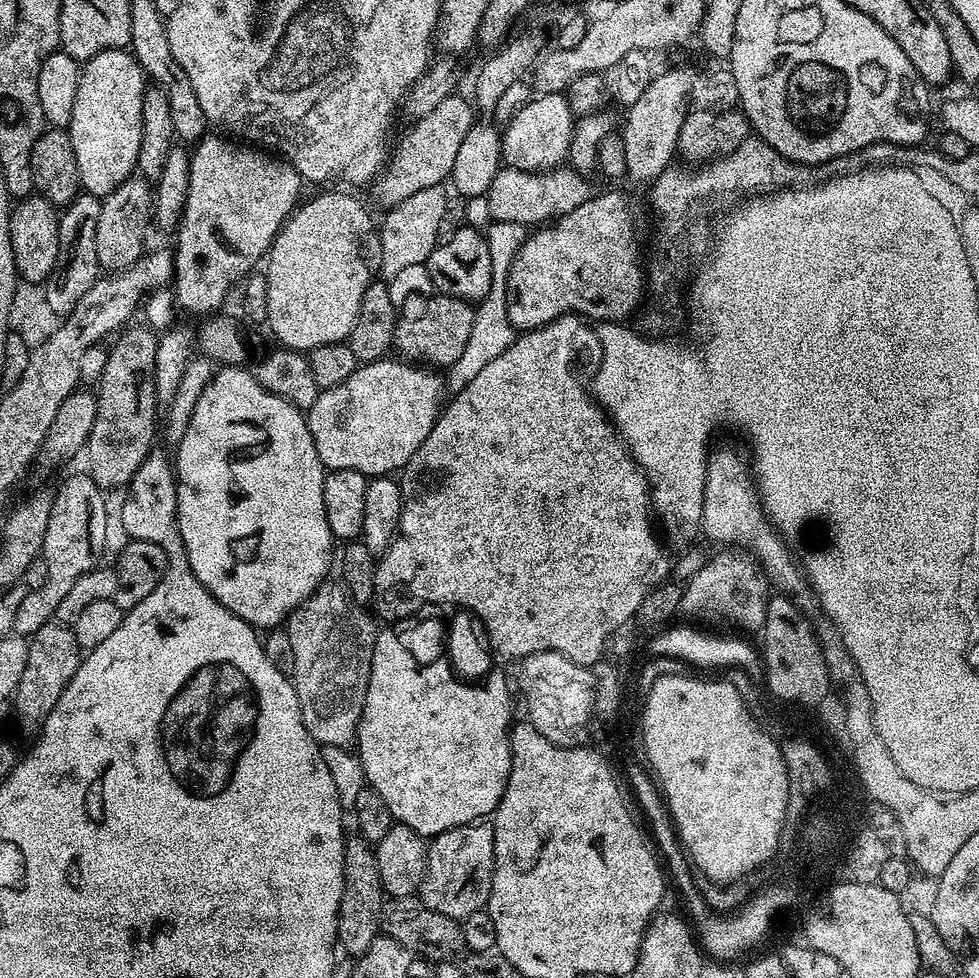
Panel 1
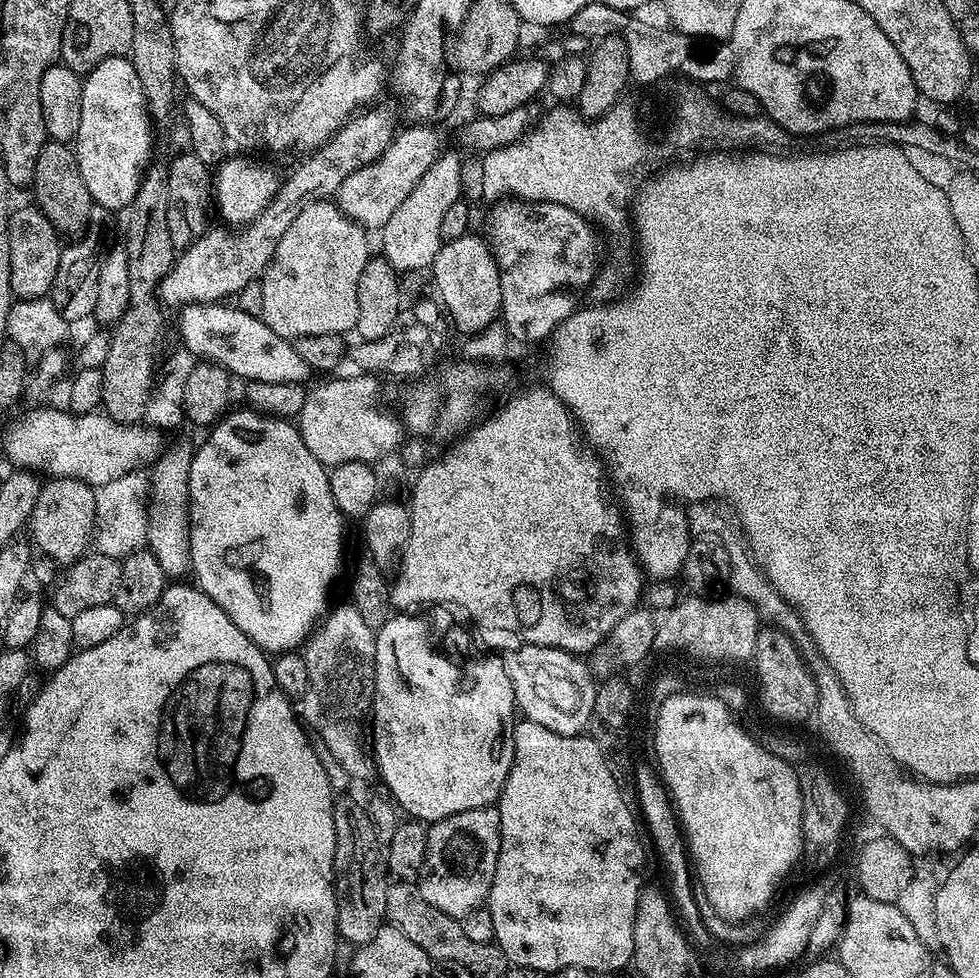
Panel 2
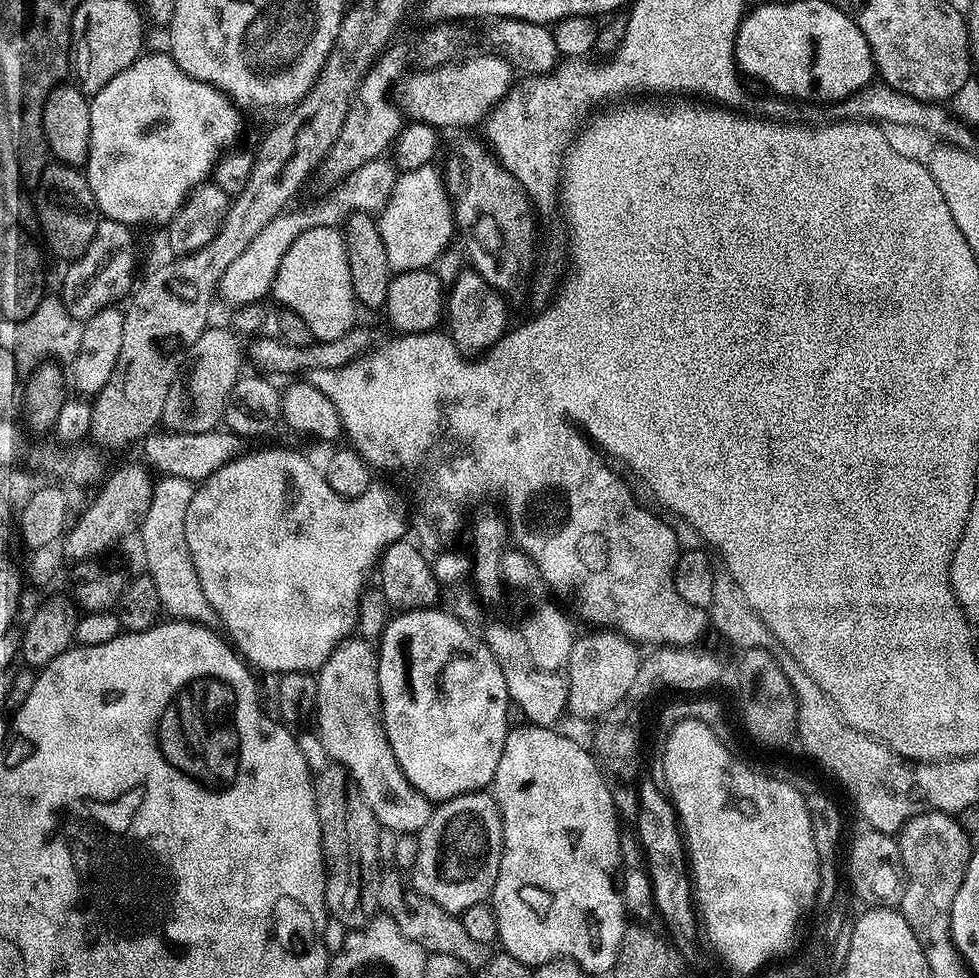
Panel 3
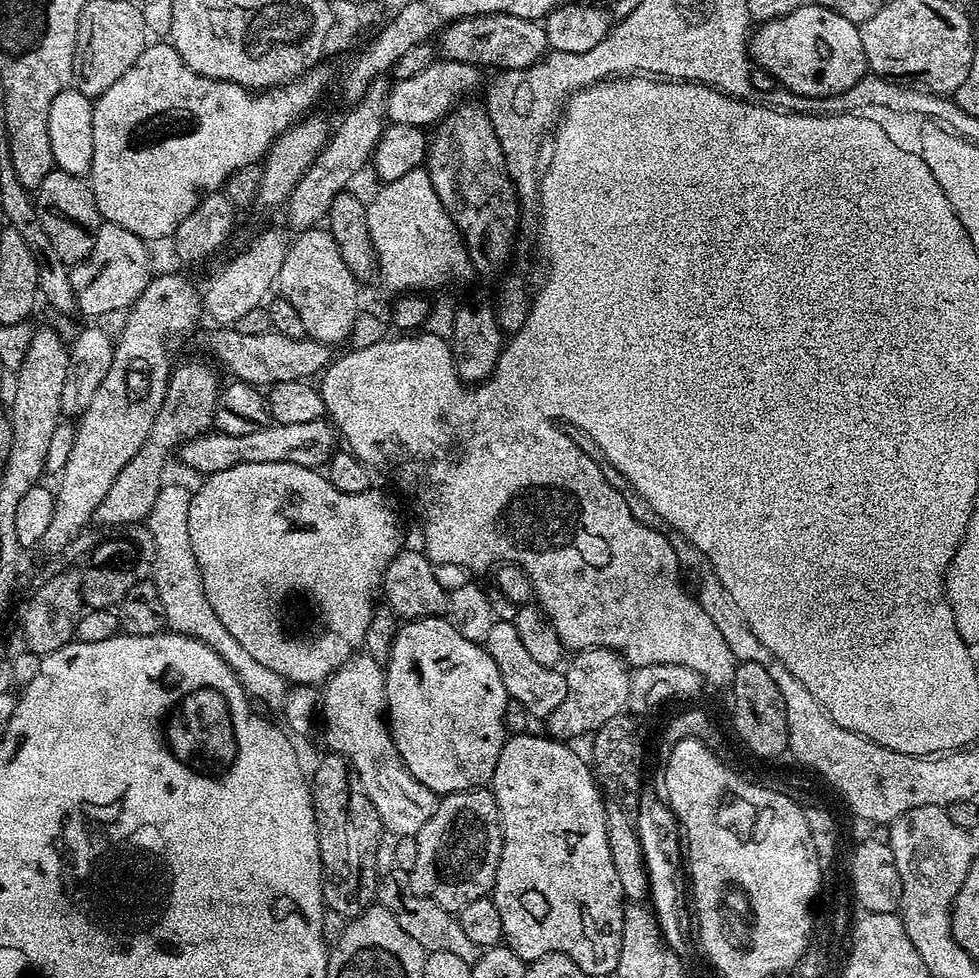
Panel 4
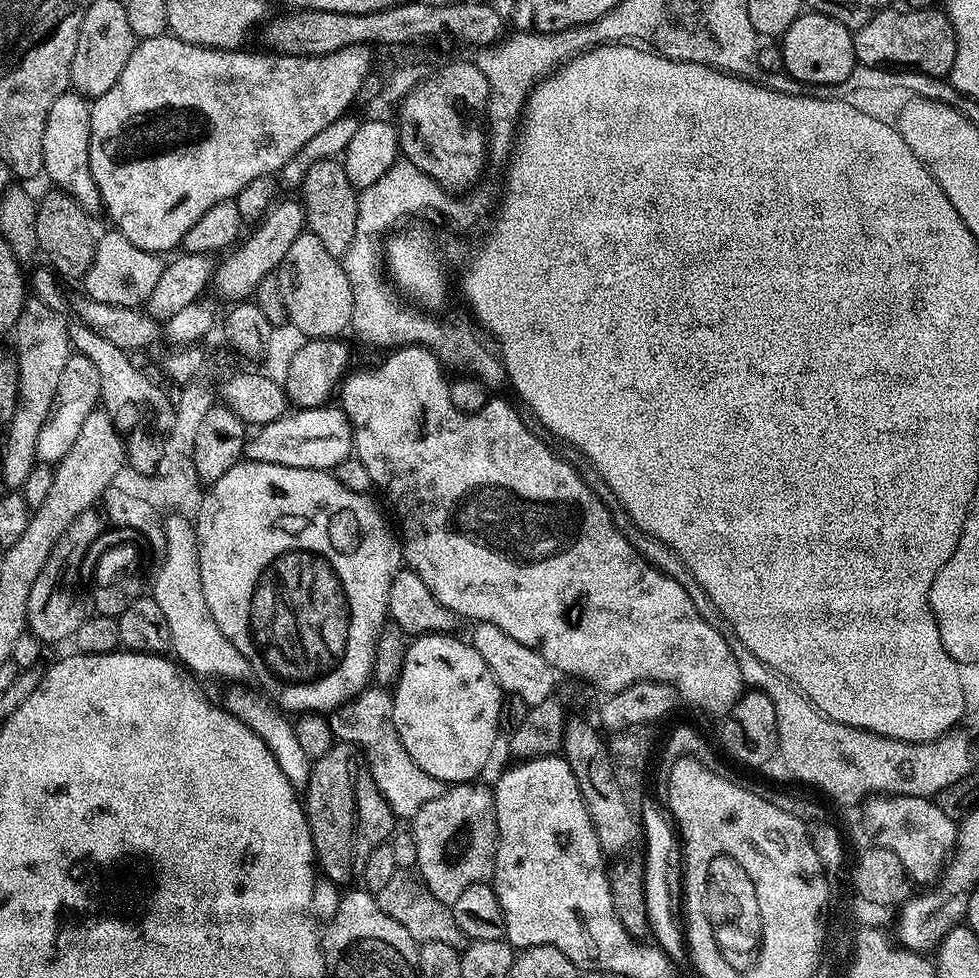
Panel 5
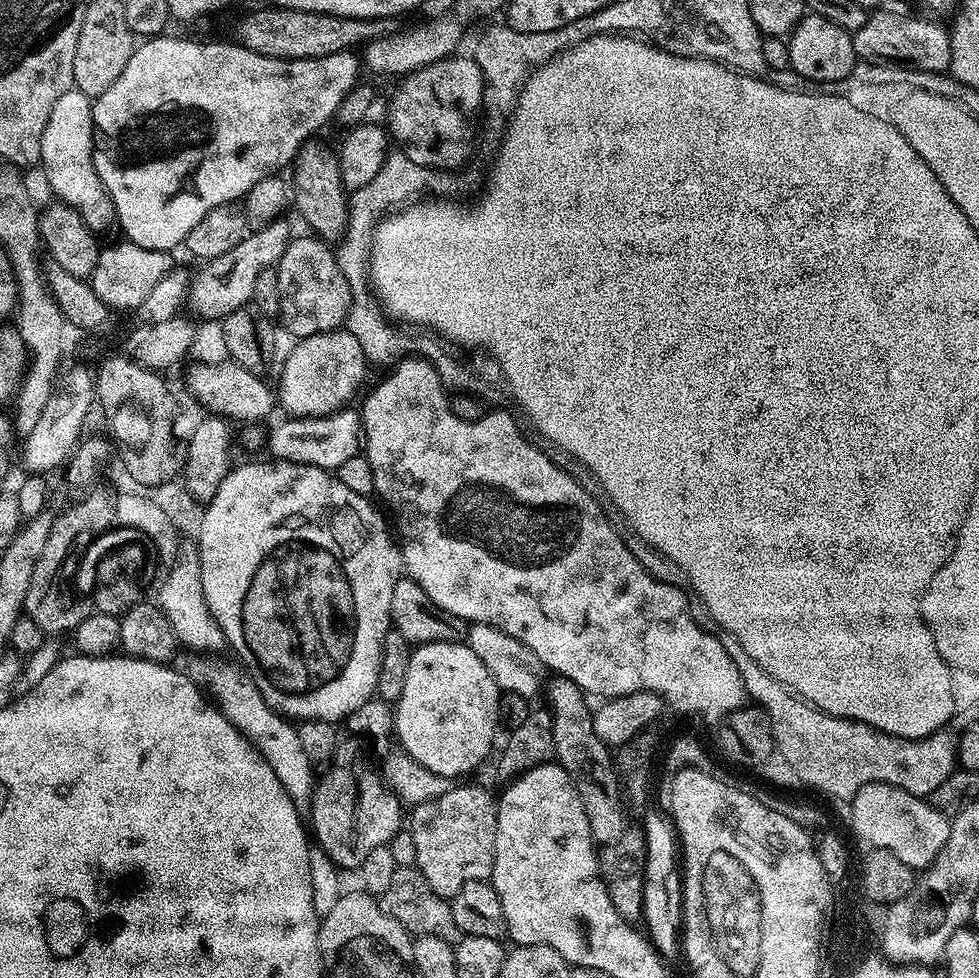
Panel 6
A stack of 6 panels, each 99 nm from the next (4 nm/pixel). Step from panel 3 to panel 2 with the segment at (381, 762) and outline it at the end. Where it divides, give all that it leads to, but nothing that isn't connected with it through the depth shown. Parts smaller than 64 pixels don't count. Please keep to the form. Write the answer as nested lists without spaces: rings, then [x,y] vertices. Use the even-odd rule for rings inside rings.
[[[344,602],[344,604],[340,604],[335,608],[336,605],[323,617],[322,623],[315,629],[314,635],[305,640],[302,645],[302,655],[306,664],[306,682],[308,683],[302,697],[302,703],[304,703],[302,720],[309,729],[311,729],[310,727],[313,728],[311,731],[315,736],[326,742],[327,749],[342,764],[343,769],[351,776],[351,779],[358,782],[358,780],[368,780],[371,776],[374,776],[374,760],[366,747],[366,721],[369,719],[372,697],[376,691],[376,632],[370,626],[366,626],[366,622],[362,622],[362,617],[358,615],[358,610],[354,610],[351,602]]]

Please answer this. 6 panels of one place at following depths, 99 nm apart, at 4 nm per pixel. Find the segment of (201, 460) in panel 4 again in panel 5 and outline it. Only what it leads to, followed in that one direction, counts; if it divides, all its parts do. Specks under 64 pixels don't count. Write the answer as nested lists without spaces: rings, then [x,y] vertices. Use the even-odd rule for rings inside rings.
[[[339,406],[301,408],[289,411],[274,422],[259,425],[252,437],[247,437],[243,445],[244,460],[270,462],[278,466],[295,468],[322,468],[335,470],[338,462],[353,455],[352,424],[348,421],[344,409]]]

